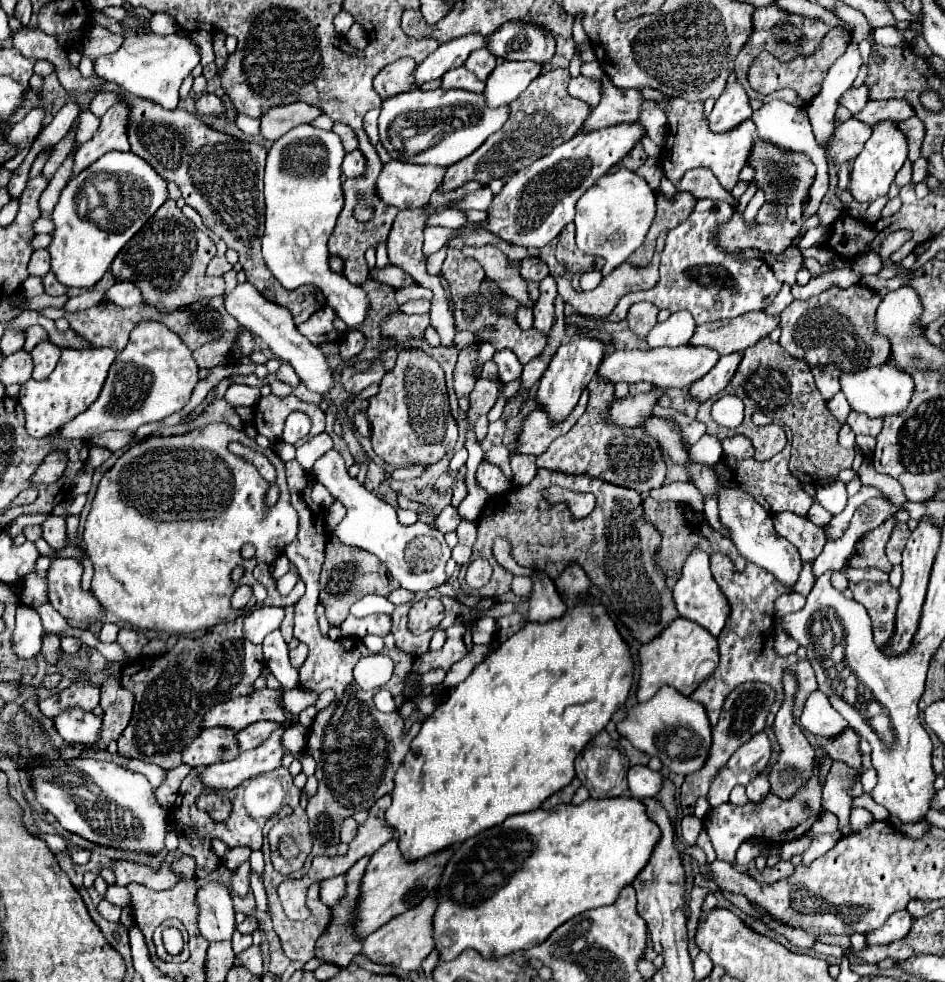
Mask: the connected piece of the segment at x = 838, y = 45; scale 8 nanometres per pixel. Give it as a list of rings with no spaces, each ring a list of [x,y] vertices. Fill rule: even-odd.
[[[833,28],[825,36],[823,46],[813,56],[809,56],[809,58],[795,58],[791,62],[780,63],[776,61],[773,55],[764,51],[752,62],[749,72],[747,72],[747,80],[749,80],[751,88],[757,90],[757,92],[761,92],[761,94],[771,94],[771,92],[781,90],[781,88],[791,88],[803,100],[811,100],[815,94],[819,94],[821,82],[823,82],[829,66],[845,52],[845,48],[849,46],[849,42],[851,42],[851,36],[847,32],[843,32],[841,28]]]

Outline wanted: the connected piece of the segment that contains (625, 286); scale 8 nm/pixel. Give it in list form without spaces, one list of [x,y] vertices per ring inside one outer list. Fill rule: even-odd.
[[[661,232],[661,234],[659,234],[659,238],[657,238],[657,248],[655,248],[655,256],[653,256],[653,260],[651,260],[647,266],[637,268],[637,266],[631,266],[629,262],[623,262],[621,266],[617,266],[617,270],[613,270],[609,276],[605,276],[605,278],[601,280],[601,284],[599,284],[595,290],[591,290],[591,292],[575,292],[575,290],[571,288],[571,284],[569,284],[567,278],[555,276],[559,294],[563,296],[565,302],[569,302],[577,312],[581,312],[581,314],[585,314],[585,316],[595,316],[595,318],[605,318],[605,316],[609,316],[609,314],[613,312],[613,308],[617,306],[617,302],[619,302],[621,296],[625,296],[625,294],[629,294],[629,292],[637,292],[637,290],[649,290],[649,288],[653,288],[653,286],[659,282],[660,256],[661,250],[663,250],[663,246],[665,246],[665,234],[667,234],[667,232]]]

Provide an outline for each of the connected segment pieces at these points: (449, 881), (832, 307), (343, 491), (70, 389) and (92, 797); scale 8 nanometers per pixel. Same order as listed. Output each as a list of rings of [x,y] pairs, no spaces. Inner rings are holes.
[[[621,796],[589,798],[579,806],[557,804],[551,810],[515,814],[503,824],[469,838],[455,846],[437,882],[439,902],[433,914],[433,938],[439,960],[453,960],[469,948],[487,960],[499,960],[513,952],[539,946],[557,926],[581,912],[613,904],[621,888],[631,884],[645,868],[659,836],[659,826],[647,818],[645,806],[635,798]]]
[[[855,284],[851,288],[831,286],[805,302],[795,300],[781,312],[779,344],[793,358],[805,360],[809,366],[835,364],[843,372],[883,366],[889,360],[891,348],[889,338],[879,334],[875,328],[875,312],[879,302],[881,296],[863,284]]]
[[[329,450],[325,456],[321,456],[315,466],[311,468],[311,474],[317,482],[321,482],[345,508],[347,516],[343,522],[333,530],[333,534],[347,546],[355,546],[361,550],[367,550],[375,554],[391,572],[395,580],[405,590],[411,592],[427,592],[431,588],[437,588],[447,582],[445,564],[451,556],[451,550],[445,544],[445,538],[439,530],[425,522],[417,522],[413,526],[403,526],[397,520],[395,508],[369,492],[363,484],[353,480],[347,470],[341,454],[337,450]],[[413,542],[413,548],[411,548]]]
[[[87,348],[87,350],[63,350],[57,368],[47,380],[27,380],[21,386],[19,402],[25,410],[27,432],[33,438],[45,438],[51,432],[57,432],[65,422],[73,420],[77,414],[85,412],[101,392],[101,386],[107,378],[109,366],[115,360],[113,348]]]
[[[93,758],[41,762],[41,766],[29,768],[29,774],[37,802],[51,812],[65,830],[107,848],[145,852],[151,856],[163,852],[169,832],[169,810],[157,802],[155,790],[143,774]]]

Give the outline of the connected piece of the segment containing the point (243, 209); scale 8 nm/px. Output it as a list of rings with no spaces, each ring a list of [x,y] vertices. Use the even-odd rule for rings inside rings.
[[[117,90],[115,94],[119,94],[119,100],[129,106],[131,152],[147,160],[167,182],[175,182],[183,194],[185,204],[199,212],[203,224],[213,234],[223,238],[227,248],[239,252],[239,262],[247,274],[247,280],[267,300],[289,308],[295,324],[301,324],[311,314],[315,314],[325,302],[321,290],[317,290],[317,286],[313,284],[301,286],[295,292],[285,290],[273,278],[273,274],[269,274],[269,268],[265,266],[261,256],[261,234],[265,222],[261,178],[267,150],[261,144],[245,142],[213,130],[197,114],[191,114],[185,108],[165,110],[163,106],[145,98],[129,98],[129,94],[125,94],[123,90]],[[203,146],[209,146],[207,154],[203,154],[201,150]]]

